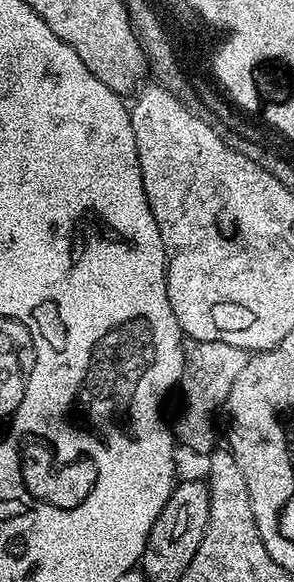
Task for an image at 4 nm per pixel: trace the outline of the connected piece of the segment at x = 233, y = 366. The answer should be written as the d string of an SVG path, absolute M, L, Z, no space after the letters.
M189 340L184 343L181 380L175 394L177 411L173 418L171 414L171 430L180 445L182 442L187 449L202 456L214 453L212 418L220 406L222 409L228 403L231 388L239 372L243 372L246 361L246 351L231 344L219 344L211 340Z

